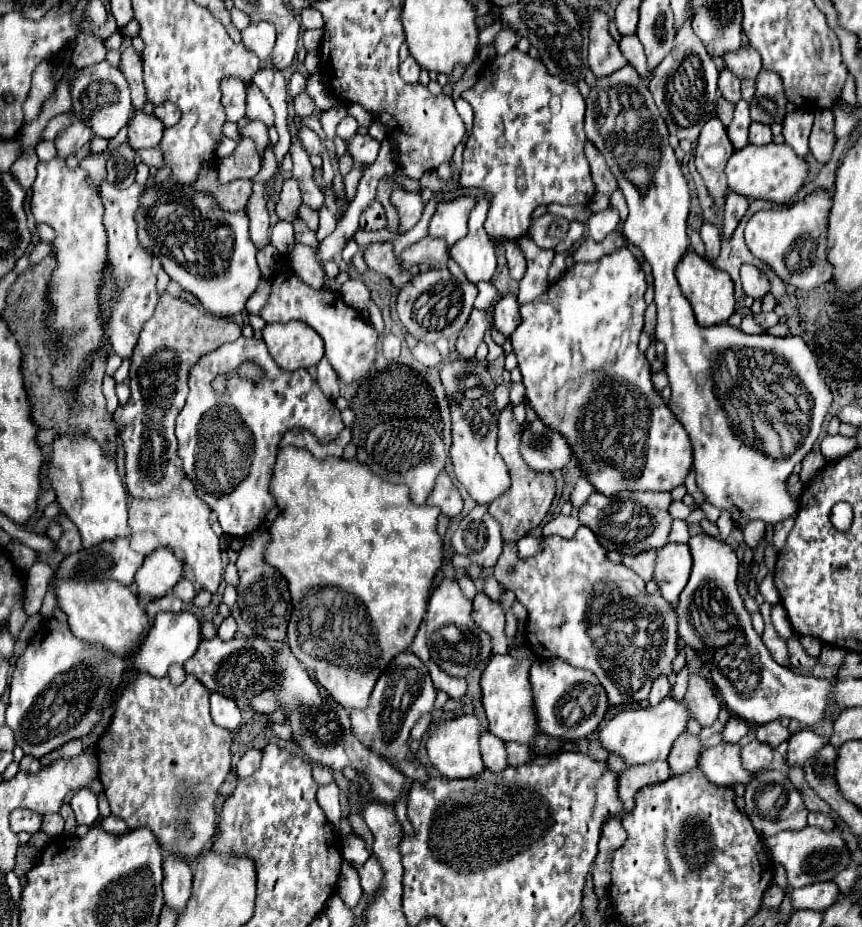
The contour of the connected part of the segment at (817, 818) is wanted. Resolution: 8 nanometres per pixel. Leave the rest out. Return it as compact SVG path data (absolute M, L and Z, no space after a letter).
M811 812L811 814L809 814L809 824L811 824L811 826L825 828L825 830L835 828L835 822L833 822L833 818L831 818L829 814L815 814L815 812Z

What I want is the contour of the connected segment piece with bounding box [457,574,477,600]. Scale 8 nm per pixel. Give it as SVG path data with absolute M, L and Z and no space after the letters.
M463 574L463 576L459 576L457 578L457 584L461 586L461 590L463 590L463 594L467 596L467 598L475 598L475 594L477 594L477 588L475 588L475 584L473 584L473 580L467 576L467 574Z

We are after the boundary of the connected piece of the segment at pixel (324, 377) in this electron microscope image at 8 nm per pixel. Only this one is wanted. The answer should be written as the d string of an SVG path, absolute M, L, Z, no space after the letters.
M325 358L317 364L317 382L323 394L327 394L327 398L335 400L339 396L339 378Z

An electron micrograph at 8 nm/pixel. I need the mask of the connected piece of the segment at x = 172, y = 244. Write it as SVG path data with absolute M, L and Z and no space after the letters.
M149 180L137 210L137 224L141 246L157 256L171 280L197 296L205 310L219 318L245 312L245 304L261 280L245 212L223 212L211 196L173 180L159 184Z

